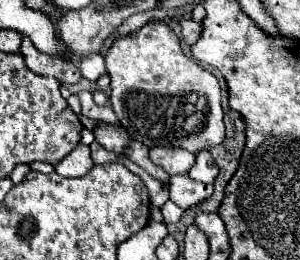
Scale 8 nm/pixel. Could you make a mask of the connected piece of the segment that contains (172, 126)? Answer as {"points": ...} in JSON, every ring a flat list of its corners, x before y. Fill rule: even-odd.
{"points":[[149,21,141,29,117,37,105,51,111,77,111,105,121,125,147,147,173,145,197,153,223,141,221,89,213,73,187,59,169,25]]}

